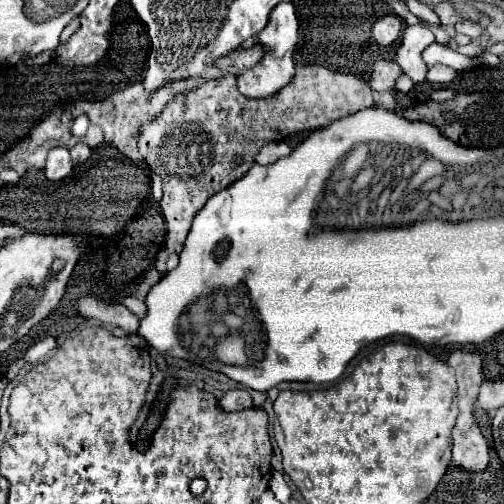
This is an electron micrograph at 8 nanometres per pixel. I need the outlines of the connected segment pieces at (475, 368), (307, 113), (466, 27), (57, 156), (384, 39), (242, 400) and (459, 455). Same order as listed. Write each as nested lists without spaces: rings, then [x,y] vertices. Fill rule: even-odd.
[[[457,349],[449,355],[447,363],[457,371],[457,385],[459,387],[479,387],[483,383],[479,355]]]
[[[323,65],[299,67],[293,81],[267,99],[243,97],[237,91],[233,75],[223,75],[221,79],[175,95],[153,121],[141,125],[141,133],[137,135],[141,157],[151,171],[163,179],[163,199],[159,205],[165,217],[167,239],[157,255],[159,259],[155,259],[159,275],[163,277],[167,273],[167,257],[171,253],[181,253],[191,221],[205,207],[207,199],[241,179],[251,169],[255,155],[265,143],[283,141],[299,131],[323,129],[371,105],[373,93],[365,81]],[[241,153],[245,161],[243,165],[235,165],[235,157]]]
[[[465,21],[465,23],[457,23],[457,25],[455,25],[455,31],[463,33],[463,35],[467,35],[467,37],[471,37],[471,39],[475,39],[475,37],[479,37],[479,35],[483,33],[483,27],[481,27],[479,23]]]
[[[53,147],[47,155],[47,179],[61,181],[70,175],[74,167],[69,149],[67,147]]]
[[[393,14],[380,17],[373,25],[373,37],[379,45],[391,45],[397,41],[403,29],[402,20]]]
[[[245,389],[227,391],[217,403],[219,403],[219,407],[221,407],[223,411],[239,411],[239,409],[249,409],[249,407],[253,407],[253,399],[251,399],[249,391],[245,391]]]
[[[461,391],[461,413],[453,429],[453,461],[467,473],[481,473],[489,463],[489,445],[463,395]]]

